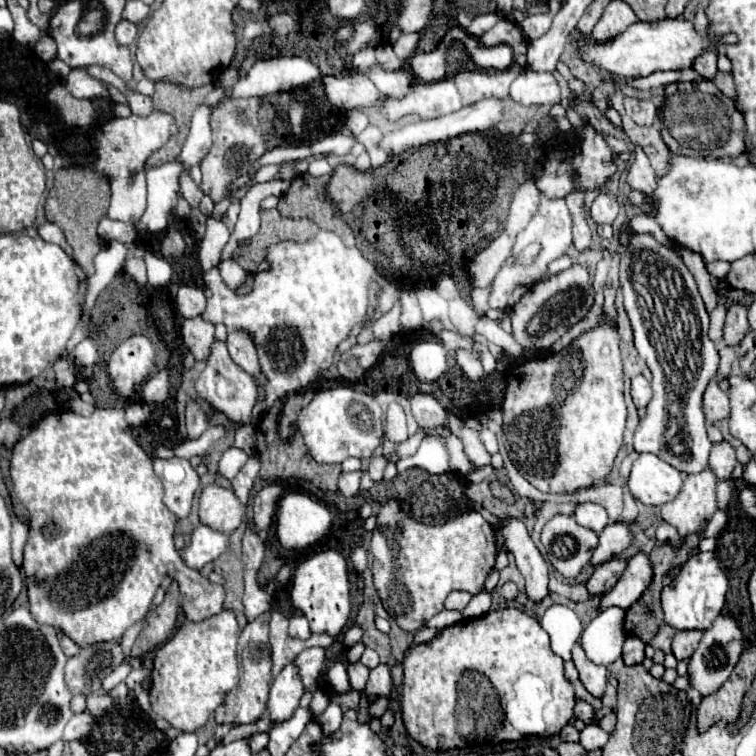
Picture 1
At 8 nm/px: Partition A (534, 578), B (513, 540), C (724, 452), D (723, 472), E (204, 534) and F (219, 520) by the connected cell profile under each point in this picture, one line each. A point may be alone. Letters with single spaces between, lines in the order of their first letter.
A B
C D
E
F

